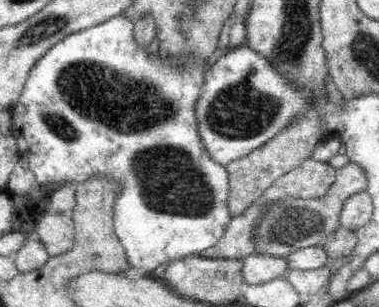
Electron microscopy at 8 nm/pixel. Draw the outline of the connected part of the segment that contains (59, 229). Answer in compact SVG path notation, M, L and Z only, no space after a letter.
M46 212L38 219L35 225L40 241L48 250L50 257L54 258L66 253L75 242L75 225L69 213Z

